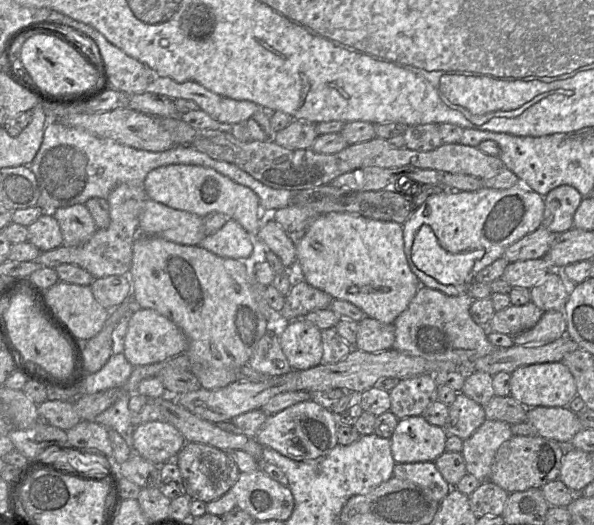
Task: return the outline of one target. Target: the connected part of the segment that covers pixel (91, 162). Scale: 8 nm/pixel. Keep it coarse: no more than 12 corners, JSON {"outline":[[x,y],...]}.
{"outline":[[49,120],[29,167],[45,212],[171,164],[212,168],[267,211],[293,191],[194,148],[139,150]]}

